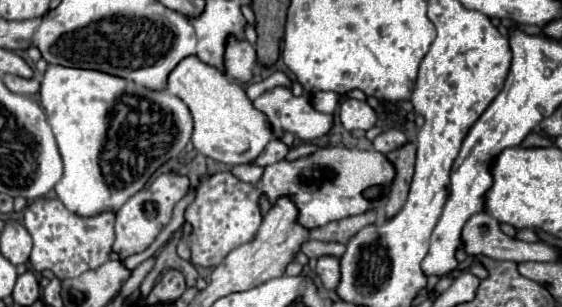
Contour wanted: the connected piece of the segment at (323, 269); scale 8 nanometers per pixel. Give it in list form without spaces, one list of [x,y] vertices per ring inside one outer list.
[[[322,255],[322,257],[318,257],[316,273],[320,275],[320,279],[322,279],[322,283],[324,283],[326,289],[336,289],[338,281],[340,281],[338,259],[336,259],[336,257],[330,257],[330,255]]]

